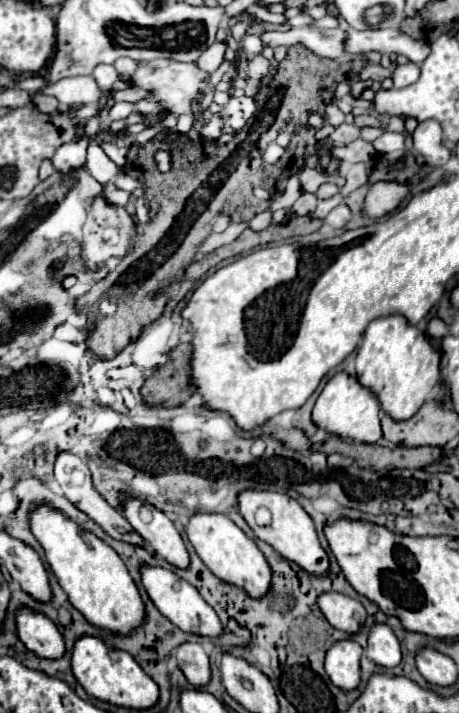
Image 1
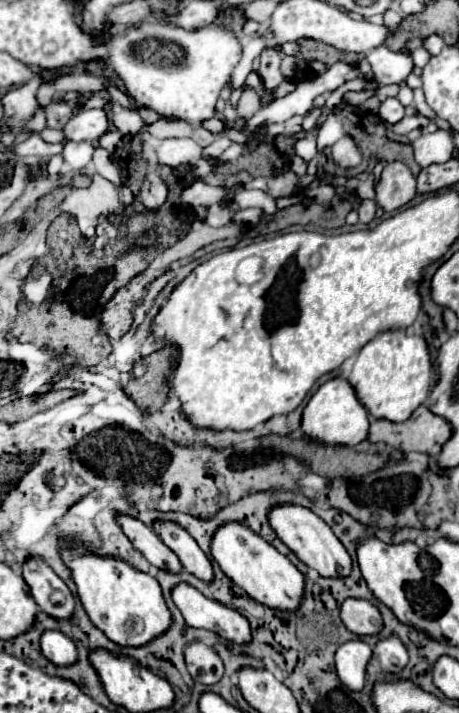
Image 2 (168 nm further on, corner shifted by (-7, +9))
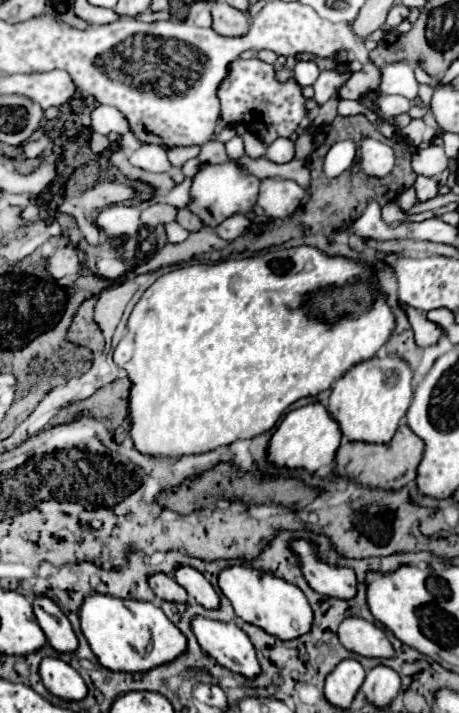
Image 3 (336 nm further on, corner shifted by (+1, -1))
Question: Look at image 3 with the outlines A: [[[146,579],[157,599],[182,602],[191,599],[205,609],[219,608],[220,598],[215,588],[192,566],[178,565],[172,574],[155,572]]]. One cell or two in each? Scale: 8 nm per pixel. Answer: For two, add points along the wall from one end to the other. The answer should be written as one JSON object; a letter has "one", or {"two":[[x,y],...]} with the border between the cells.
{"A":{"two":[[172,574],[173,578],[190,598]]}}

